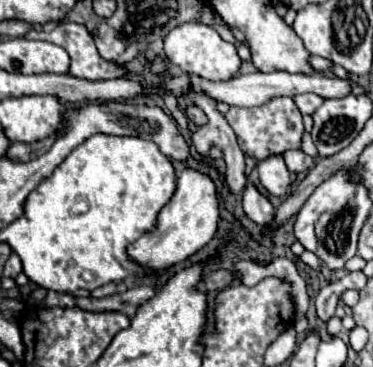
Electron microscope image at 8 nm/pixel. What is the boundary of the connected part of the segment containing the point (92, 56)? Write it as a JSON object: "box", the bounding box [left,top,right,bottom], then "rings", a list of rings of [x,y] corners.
{"box":[23,22,127,80],"rings":[[[65,22],[65,24],[59,24],[51,32],[29,30],[23,38],[47,40],[47,42],[53,42],[53,44],[65,48],[69,58],[71,58],[69,72],[75,74],[77,78],[107,80],[107,78],[119,78],[119,76],[127,74],[125,66],[109,62],[97,52],[95,40],[83,24]]]}

